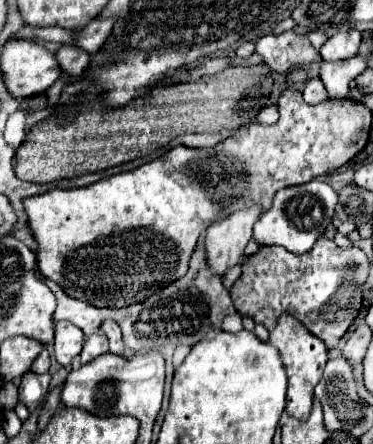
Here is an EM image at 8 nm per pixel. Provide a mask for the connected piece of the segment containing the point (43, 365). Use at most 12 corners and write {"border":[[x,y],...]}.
{"border":[[49,352],[37,356],[31,370],[37,374],[49,372]]}

